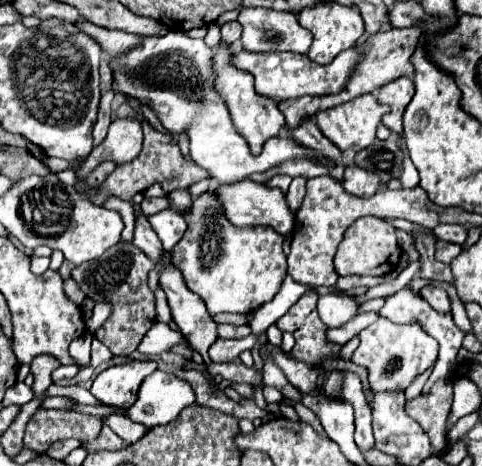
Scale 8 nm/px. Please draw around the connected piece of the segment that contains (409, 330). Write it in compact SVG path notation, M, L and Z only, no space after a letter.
M379 318L359 334L359 346L351 356L351 362L367 370L369 388L377 392L405 392L415 376L429 370L439 354L439 344L435 338L425 334L419 324L389 324L389 320Z

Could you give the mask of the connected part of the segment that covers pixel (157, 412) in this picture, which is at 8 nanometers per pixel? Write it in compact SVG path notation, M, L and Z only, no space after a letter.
M157 370L143 380L139 388L139 398L127 410L127 416L133 422L141 422L147 428L153 428L169 424L183 408L193 402L195 394L185 380Z

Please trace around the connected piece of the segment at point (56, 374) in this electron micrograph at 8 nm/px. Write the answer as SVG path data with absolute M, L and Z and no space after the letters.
M59 366L51 372L51 378L53 378L53 382L59 382L61 378L73 378L77 372L79 372L77 366Z

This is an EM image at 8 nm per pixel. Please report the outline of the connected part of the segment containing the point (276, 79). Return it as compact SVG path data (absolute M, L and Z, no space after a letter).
M363 42L355 44L353 48L341 52L331 64L319 66L313 64L307 56L301 54L291 54L291 52L267 52L267 54L255 54L241 50L233 54L231 64L237 70L245 70L255 78L255 90L261 96L273 98L273 100L287 100L287 98L299 98L299 96L323 96L323 94L337 94L345 88L349 76L353 74L353 68L357 66L357 48Z

